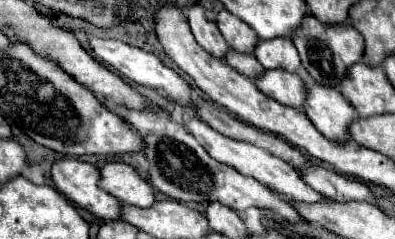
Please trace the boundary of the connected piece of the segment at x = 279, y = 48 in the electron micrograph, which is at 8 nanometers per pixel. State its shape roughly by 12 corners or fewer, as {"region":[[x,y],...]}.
{"region":[[289,39],[259,41],[253,55],[265,69],[295,73],[299,53]]}

